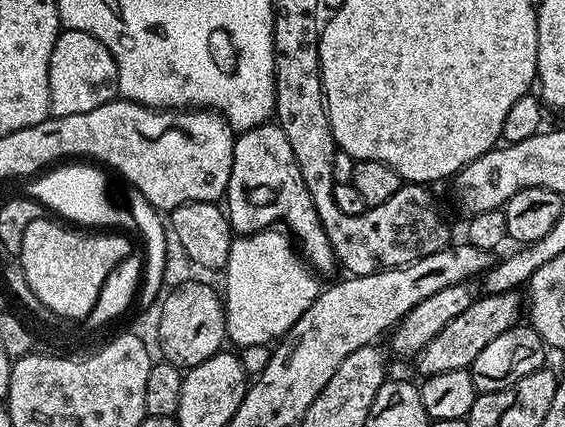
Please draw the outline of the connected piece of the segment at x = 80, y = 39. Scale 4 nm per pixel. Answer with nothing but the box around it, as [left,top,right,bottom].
[49,30,118,117]

